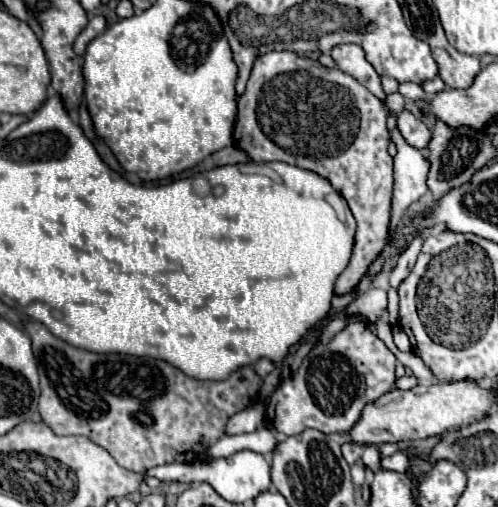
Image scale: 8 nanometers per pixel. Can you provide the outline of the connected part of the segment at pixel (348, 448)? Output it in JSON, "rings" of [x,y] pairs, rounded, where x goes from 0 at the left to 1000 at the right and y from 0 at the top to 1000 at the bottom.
{"rings":[[[695,872],[695,876],[687,880],[687,895],[691,895],[691,903],[699,907],[699,915],[711,915],[711,911],[727,899],[727,880]]]}

